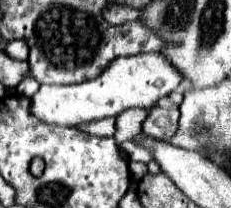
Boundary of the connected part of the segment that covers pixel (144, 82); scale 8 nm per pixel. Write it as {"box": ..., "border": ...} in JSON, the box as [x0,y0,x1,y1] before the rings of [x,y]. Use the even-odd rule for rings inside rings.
{"box":[31,53,183,127],"border":[[[139,53],[129,57],[117,57],[99,77],[91,81],[83,81],[77,85],[41,85],[39,91],[31,97],[31,115],[43,119],[45,123],[57,123],[51,121],[51,115],[67,115],[67,127],[79,127],[81,123],[99,121],[105,117],[117,117],[121,111],[129,107],[151,109],[161,97],[169,95],[181,83],[183,83],[183,75],[179,75],[179,69],[173,63],[169,63],[169,59],[163,53]]]}

